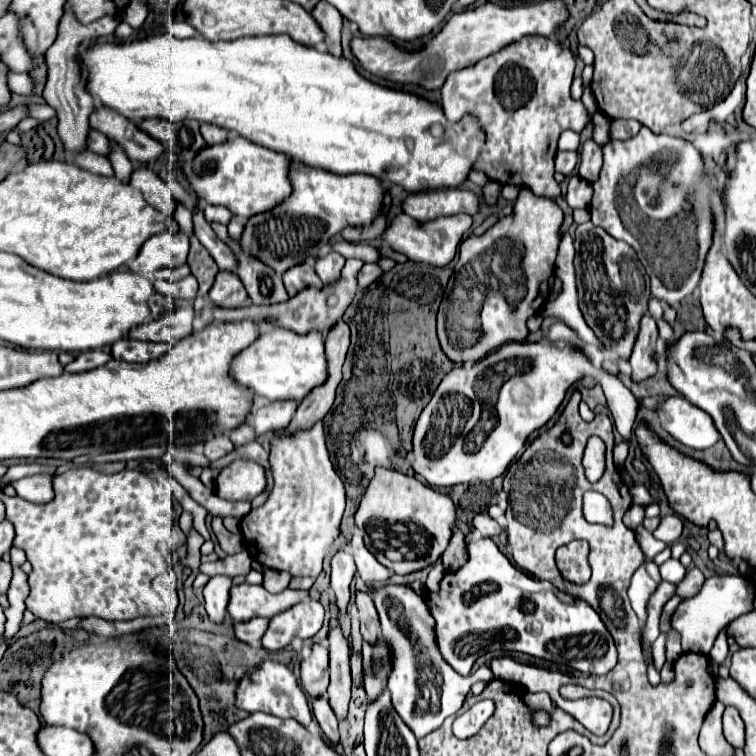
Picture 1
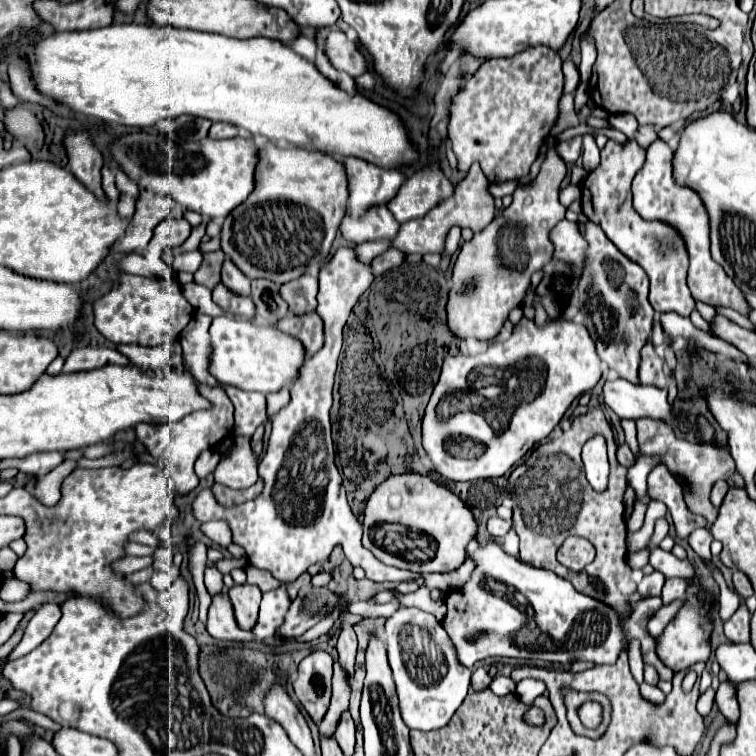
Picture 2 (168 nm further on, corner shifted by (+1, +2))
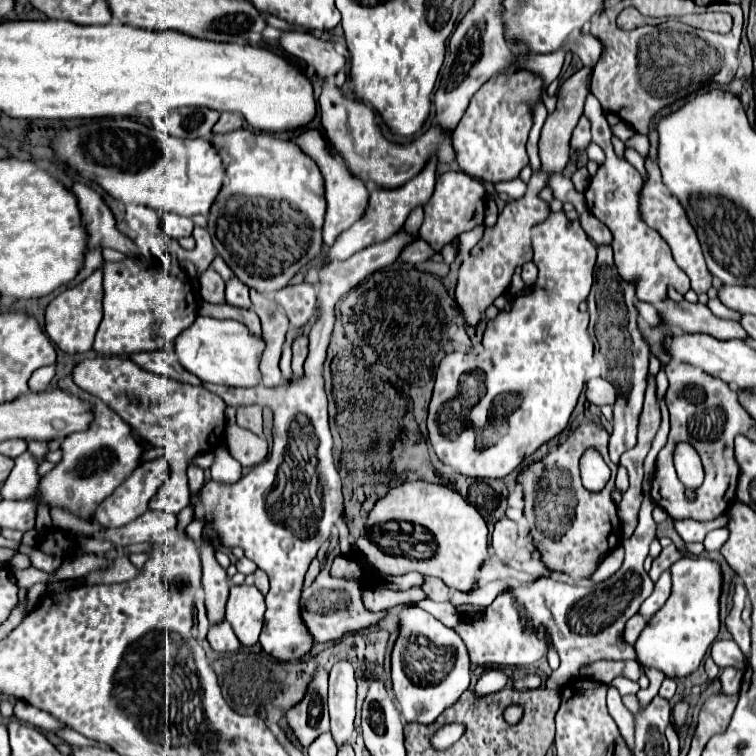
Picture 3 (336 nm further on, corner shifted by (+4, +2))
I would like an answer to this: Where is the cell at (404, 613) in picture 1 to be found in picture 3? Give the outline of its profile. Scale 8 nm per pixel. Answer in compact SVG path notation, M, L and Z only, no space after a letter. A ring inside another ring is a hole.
M414 607L400 613L400 637L392 651L392 683L394 683L394 695L396 701L402 707L406 721L416 723L432 723L446 707L454 705L458 697L468 689L470 685L470 657L466 653L464 641L458 637L454 629L444 627L436 617L430 613Z

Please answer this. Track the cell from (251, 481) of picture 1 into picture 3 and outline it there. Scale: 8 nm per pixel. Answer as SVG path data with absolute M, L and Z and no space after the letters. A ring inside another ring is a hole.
M230 425L230 427L234 427L234 429L232 429L232 431L228 429L228 435L226 435L226 439L228 439L228 449L230 449L230 455L232 455L242 467L253 467L267 457L269 454L269 446L266 440L258 437L254 433L250 433L250 431L246 431L246 429L240 429L240 427L236 427L236 425Z

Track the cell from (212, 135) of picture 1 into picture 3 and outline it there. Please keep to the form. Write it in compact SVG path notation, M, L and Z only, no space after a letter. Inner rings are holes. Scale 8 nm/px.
M222 113L222 117L214 125L214 133L228 133L228 131L236 131L240 127L244 127L244 119L242 117L238 117L234 113Z

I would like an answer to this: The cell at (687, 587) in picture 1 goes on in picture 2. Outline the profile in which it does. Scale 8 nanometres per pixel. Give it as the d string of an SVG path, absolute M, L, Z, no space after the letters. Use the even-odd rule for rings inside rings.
M667 579L663 585L663 593L661 599L667 605L669 601L675 599L683 599L685 597L685 589L689 589L689 581L681 581L681 579Z

